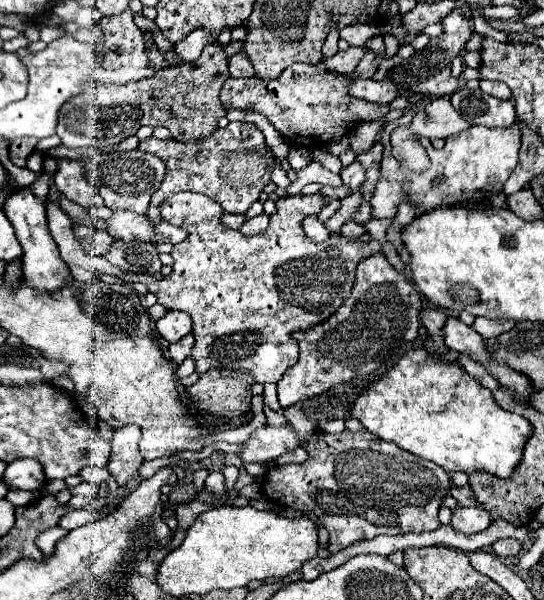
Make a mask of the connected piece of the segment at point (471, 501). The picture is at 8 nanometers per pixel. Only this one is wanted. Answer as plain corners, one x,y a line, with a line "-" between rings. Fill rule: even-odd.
453,486
453,488
449,490
449,494
459,502
459,506
475,506
475,504
477,504
477,500
475,500
475,496
473,496
473,490
471,490
469,486
461,486
461,488

